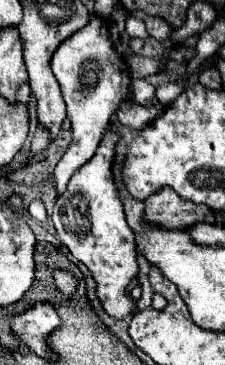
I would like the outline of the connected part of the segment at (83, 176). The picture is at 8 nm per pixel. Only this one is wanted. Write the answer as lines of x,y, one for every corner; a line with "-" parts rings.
106,131
98,151
72,175
68,189
58,197
52,213
60,241
80,263
92,271
92,277
98,285
98,297
104,303
106,313
114,319
122,319
128,313
134,313
134,301
126,293
126,285
132,277
138,275
136,235
126,221
124,205
112,173
118,139
118,131

